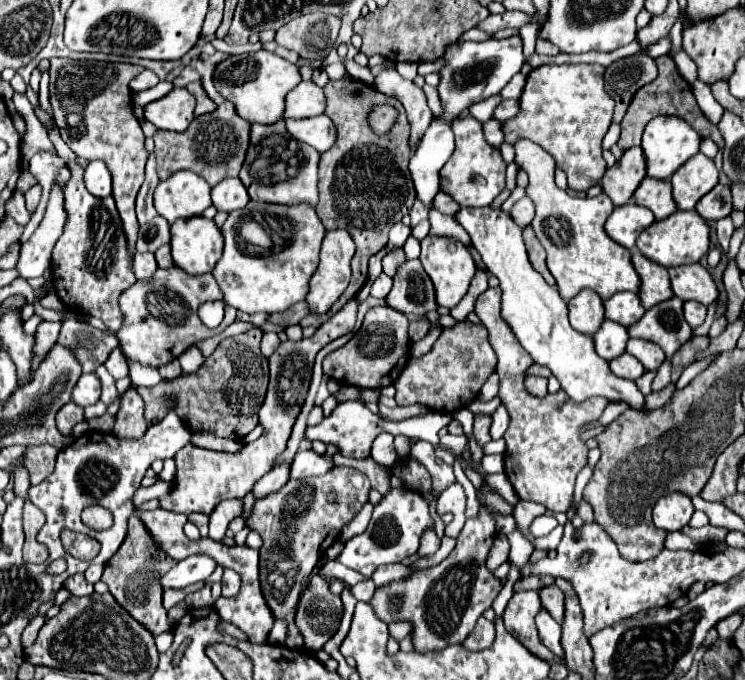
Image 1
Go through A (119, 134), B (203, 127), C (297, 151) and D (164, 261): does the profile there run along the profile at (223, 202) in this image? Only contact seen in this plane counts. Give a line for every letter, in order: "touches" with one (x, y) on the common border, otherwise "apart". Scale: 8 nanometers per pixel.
A: apart
B: touches (224, 179)
C: touches (245, 188)
D: apart

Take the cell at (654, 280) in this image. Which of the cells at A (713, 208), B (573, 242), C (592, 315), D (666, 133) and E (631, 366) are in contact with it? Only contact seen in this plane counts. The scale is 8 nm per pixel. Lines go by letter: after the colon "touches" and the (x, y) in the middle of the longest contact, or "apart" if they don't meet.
A: apart
B: touches (634, 270)
C: apart
D: apart
E: apart

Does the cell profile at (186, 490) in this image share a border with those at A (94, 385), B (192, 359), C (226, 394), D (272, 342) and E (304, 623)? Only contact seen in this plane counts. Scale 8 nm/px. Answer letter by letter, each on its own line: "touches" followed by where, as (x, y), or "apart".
A: apart
B: apart
C: touches (266, 390)
D: touches (274, 350)
E: apart

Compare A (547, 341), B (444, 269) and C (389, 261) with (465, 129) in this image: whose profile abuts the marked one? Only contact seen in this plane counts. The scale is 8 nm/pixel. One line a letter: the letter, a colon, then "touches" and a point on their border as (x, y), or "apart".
A: touches (475, 206)
B: apart
C: apart

